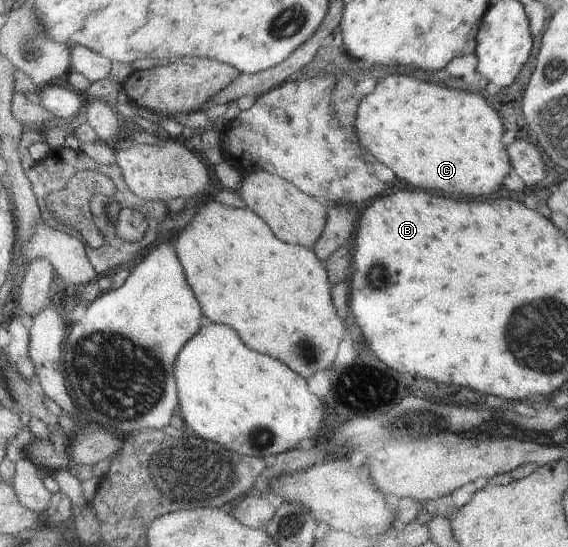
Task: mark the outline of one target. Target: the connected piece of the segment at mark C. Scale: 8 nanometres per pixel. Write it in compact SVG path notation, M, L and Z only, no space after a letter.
M390 75L386 77L384 81L377 81L374 90L367 96L362 97L360 105L358 106L357 118L355 121L356 134L359 141L371 151L371 154L390 169L392 169L395 175L399 178L416 185L416 187L422 187L422 189L430 189L430 191L442 191L446 195L472 195L472 197L486 197L490 193L494 193L500 183L502 183L502 177L508 173L510 165L508 165L508 157L506 157L506 151L500 143L500 137L502 137L502 123L498 119L498 115L488 107L488 103L484 99L480 99L476 93L454 93L450 91L448 87L438 87L438 85L432 85L432 83L426 83L426 81L420 81L412 75Z

